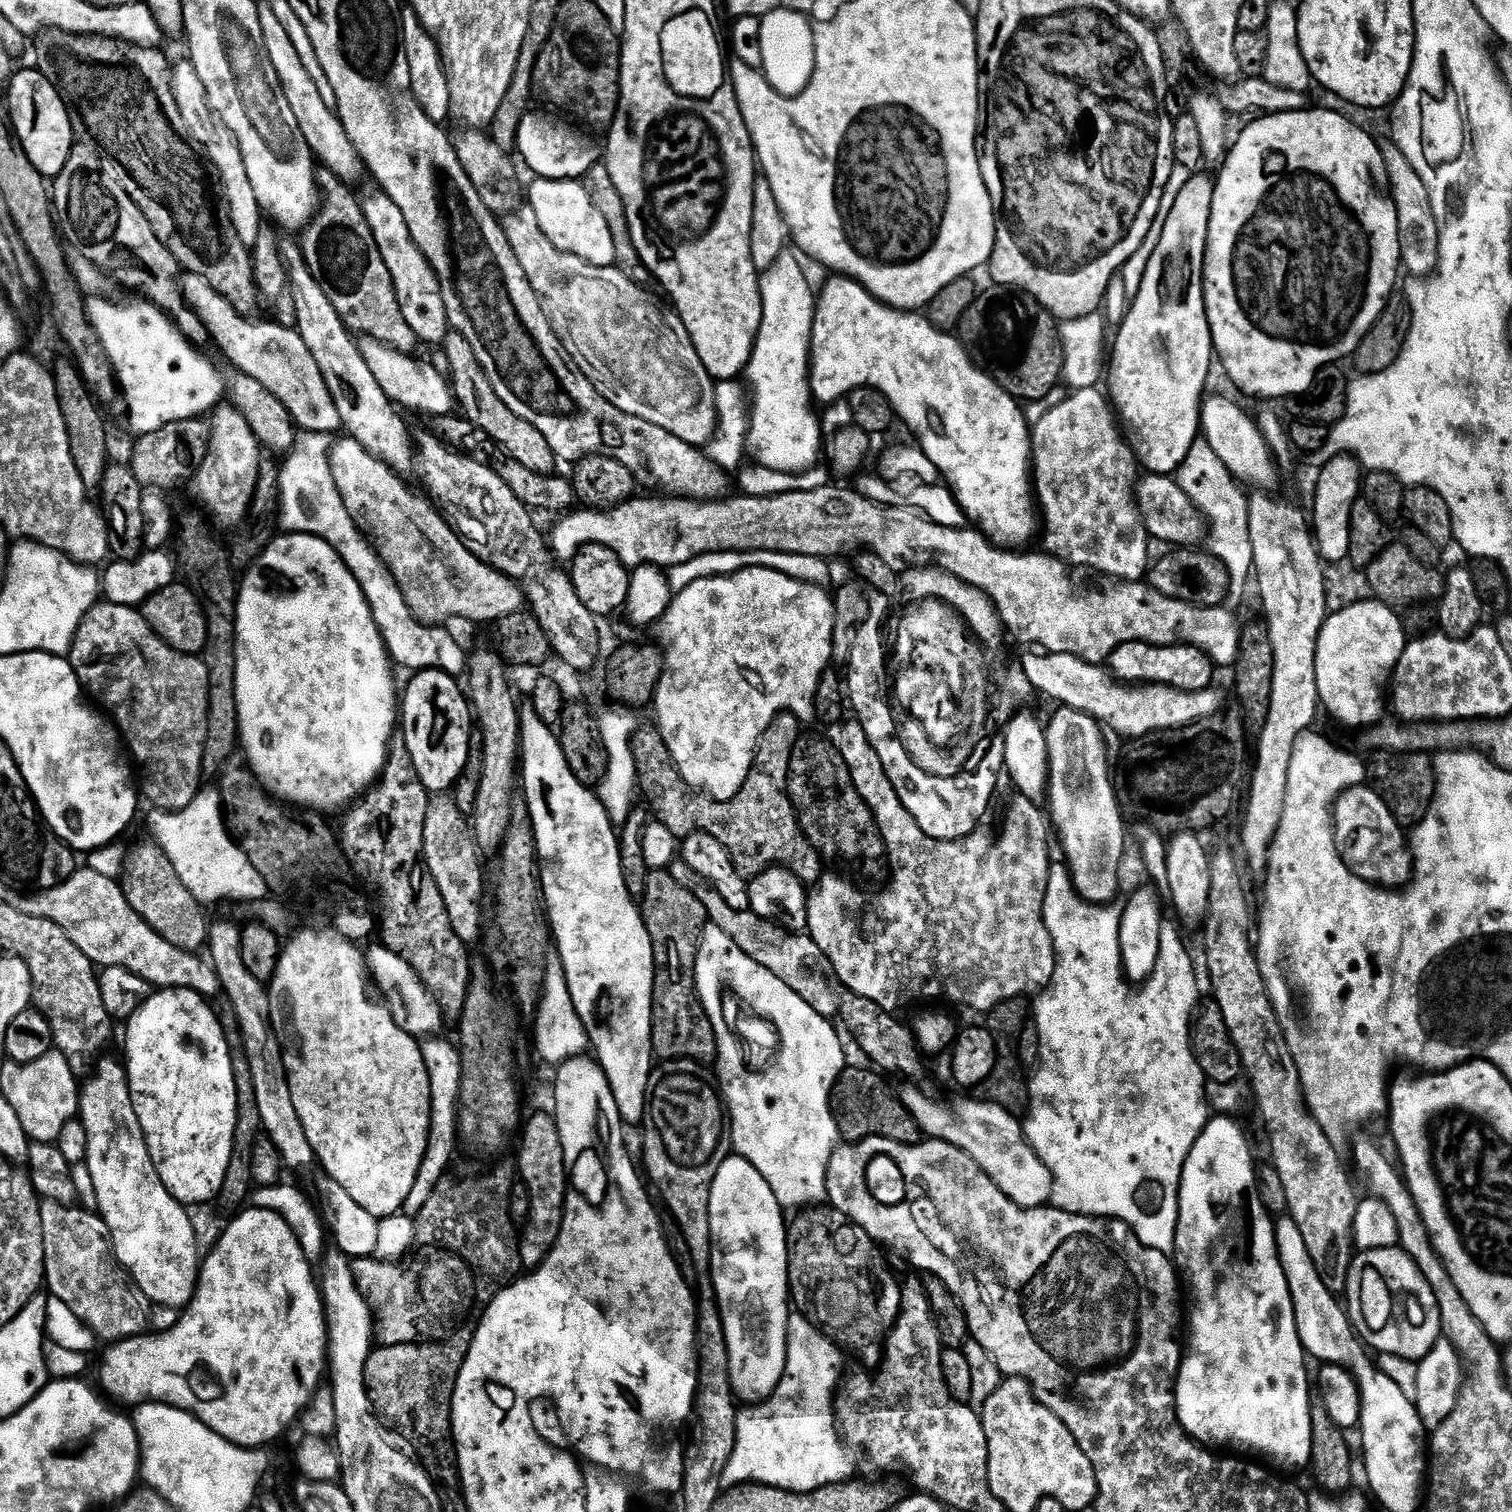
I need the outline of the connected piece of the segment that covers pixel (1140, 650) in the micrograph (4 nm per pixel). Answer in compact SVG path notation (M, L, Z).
M1126 642L1108 655L1106 668L1119 683L1161 684L1162 687L1178 691L1198 692L1213 687L1214 665L1204 652L1188 644L1147 644L1146 642Z

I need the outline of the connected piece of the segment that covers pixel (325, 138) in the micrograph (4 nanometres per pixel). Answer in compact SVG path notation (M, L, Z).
M280 20L274 21L272 26L270 24L270 46L271 42L270 59L279 73L278 78L281 82L280 89L283 91L283 99L288 102L293 112L292 118L300 130L299 139L308 144L313 157L323 167L329 168L339 180L353 182L352 180L358 179L360 175L363 177L366 169L360 160L358 150L354 150L354 142L350 142L342 122L336 116L333 105L326 99L317 77L315 75L312 77L308 73L308 68L304 65L304 60L300 57L300 52L296 49L296 44L292 41L287 26Z

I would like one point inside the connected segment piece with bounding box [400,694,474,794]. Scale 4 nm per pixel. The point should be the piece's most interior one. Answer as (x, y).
(438, 764)

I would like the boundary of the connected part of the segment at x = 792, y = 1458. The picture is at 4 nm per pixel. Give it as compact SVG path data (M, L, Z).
M789 1315L788 1353L792 1355L792 1364L796 1364L796 1368L792 1368L792 1376L781 1378L768 1399L741 1407L736 1413L736 1429L740 1432L740 1476L744 1476L744 1468L748 1468L748 1476L744 1476L743 1484L765 1484L767 1488L780 1488L784 1492L813 1492L833 1483L845 1471L844 1446L833 1412L838 1375L836 1356L832 1350L833 1345L826 1342L824 1332L814 1326L807 1315Z

